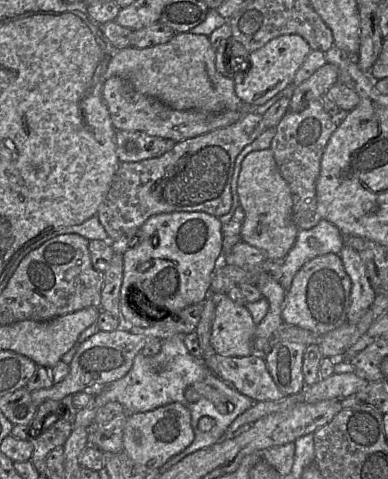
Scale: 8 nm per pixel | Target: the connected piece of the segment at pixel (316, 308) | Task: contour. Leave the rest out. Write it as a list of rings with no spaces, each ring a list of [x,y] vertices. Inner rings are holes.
[[[328,253],[305,263],[286,291],[281,317],[284,323],[324,336],[346,322],[350,306],[351,279],[339,254]]]

